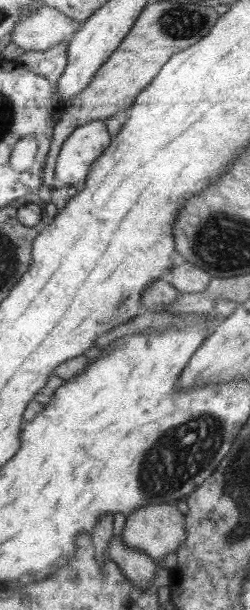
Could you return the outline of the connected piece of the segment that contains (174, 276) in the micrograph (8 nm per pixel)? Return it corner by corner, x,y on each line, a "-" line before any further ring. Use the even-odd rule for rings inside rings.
180,260
170,269
168,281
181,293
200,293
212,278
206,270
186,260

